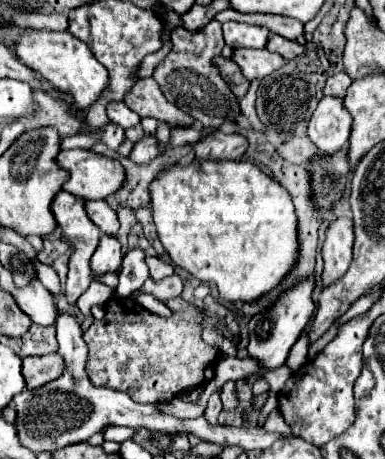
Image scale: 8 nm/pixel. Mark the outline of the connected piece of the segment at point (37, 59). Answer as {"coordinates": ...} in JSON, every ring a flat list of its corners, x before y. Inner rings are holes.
{"coordinates":[[28,31,18,35,16,39,16,55,32,67,34,71,40,71,44,79,48,79,56,89,68,91,74,97,74,103,78,107,88,109,100,91,104,91,108,83,108,71,98,63,98,59,92,55,88,47,80,39,76,39,70,31,54,33,54,31]]}

